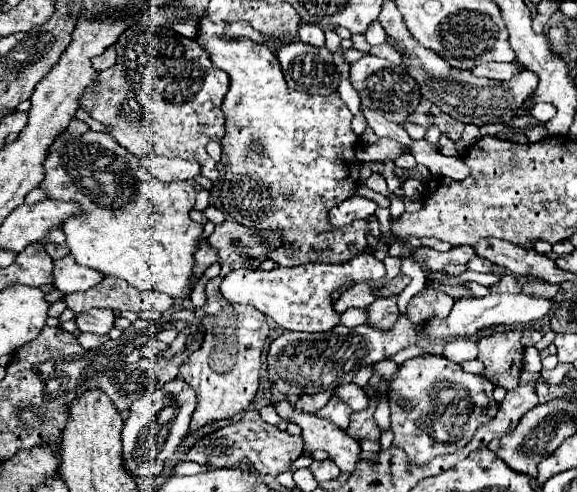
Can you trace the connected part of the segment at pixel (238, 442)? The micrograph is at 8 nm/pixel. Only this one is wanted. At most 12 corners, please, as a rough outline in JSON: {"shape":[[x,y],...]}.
{"shape":[[256,410],[218,428],[186,460],[226,468],[244,454],[256,474],[278,476],[302,438],[264,424]]}

